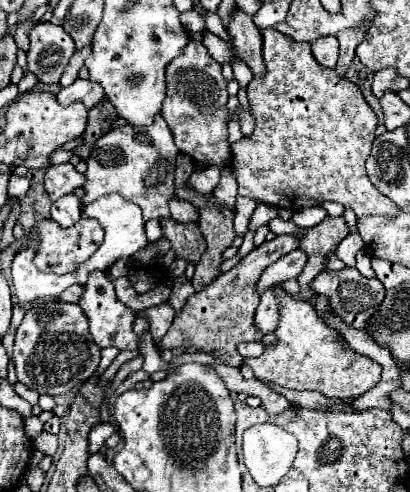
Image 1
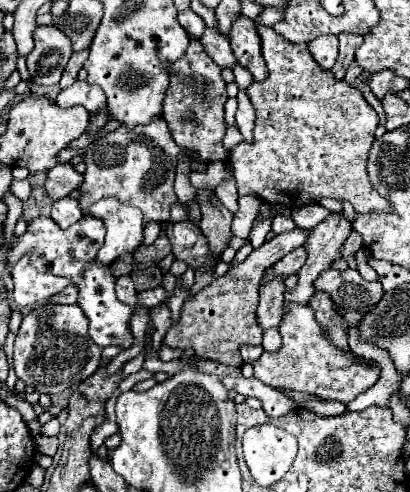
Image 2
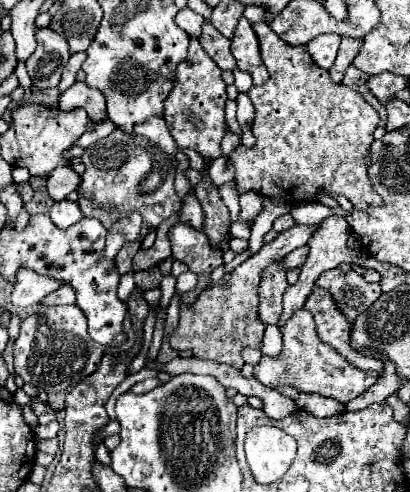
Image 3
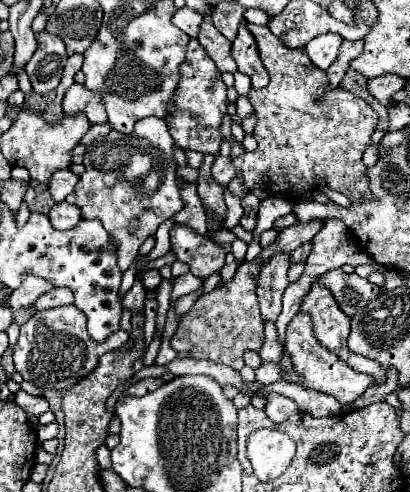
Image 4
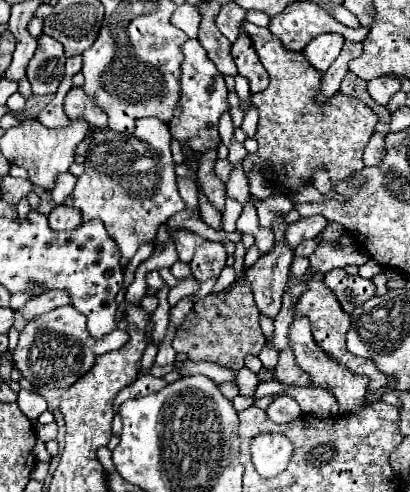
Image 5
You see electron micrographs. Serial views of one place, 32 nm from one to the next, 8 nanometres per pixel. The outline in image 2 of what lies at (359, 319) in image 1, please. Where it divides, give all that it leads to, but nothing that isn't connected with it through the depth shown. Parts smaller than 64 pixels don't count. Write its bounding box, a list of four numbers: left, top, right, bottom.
[314,270,384,324]

